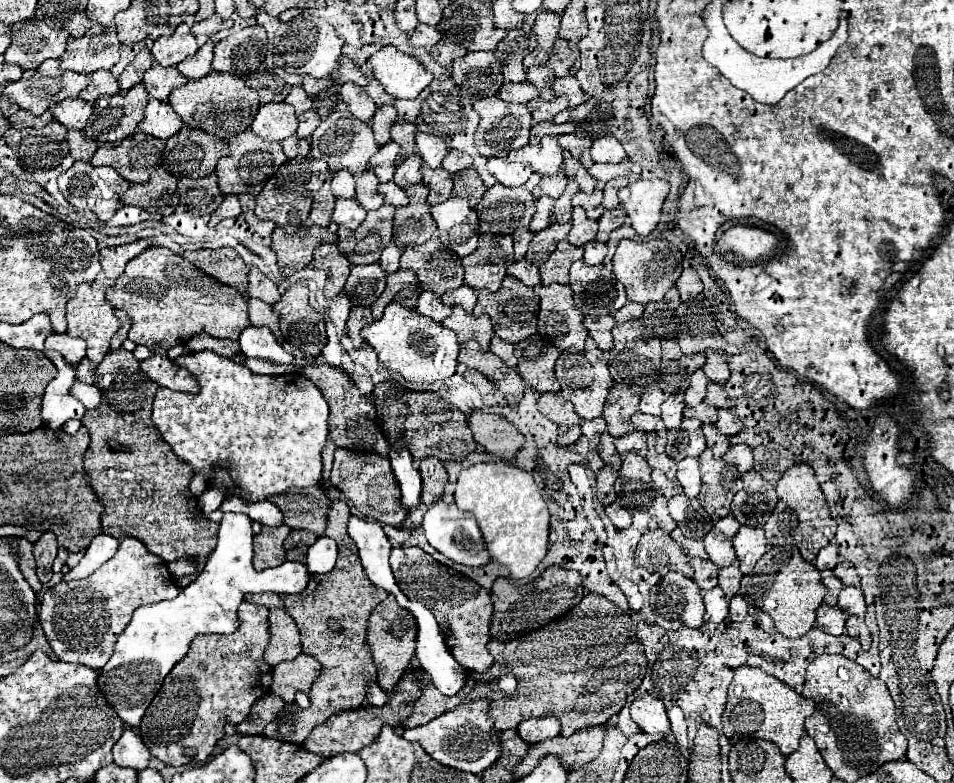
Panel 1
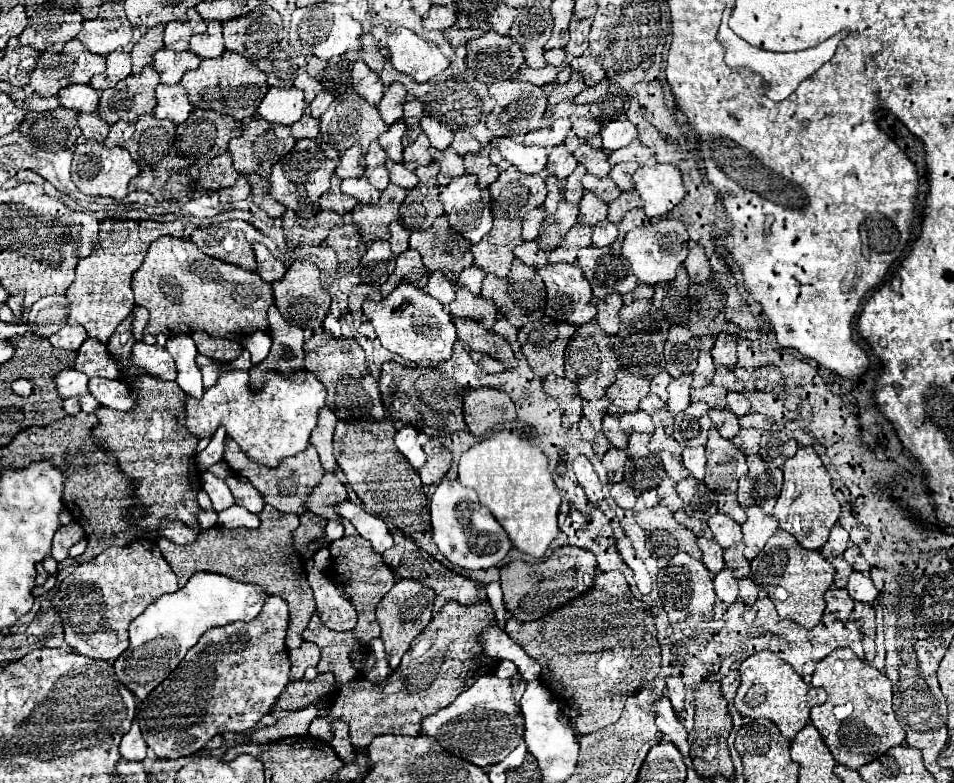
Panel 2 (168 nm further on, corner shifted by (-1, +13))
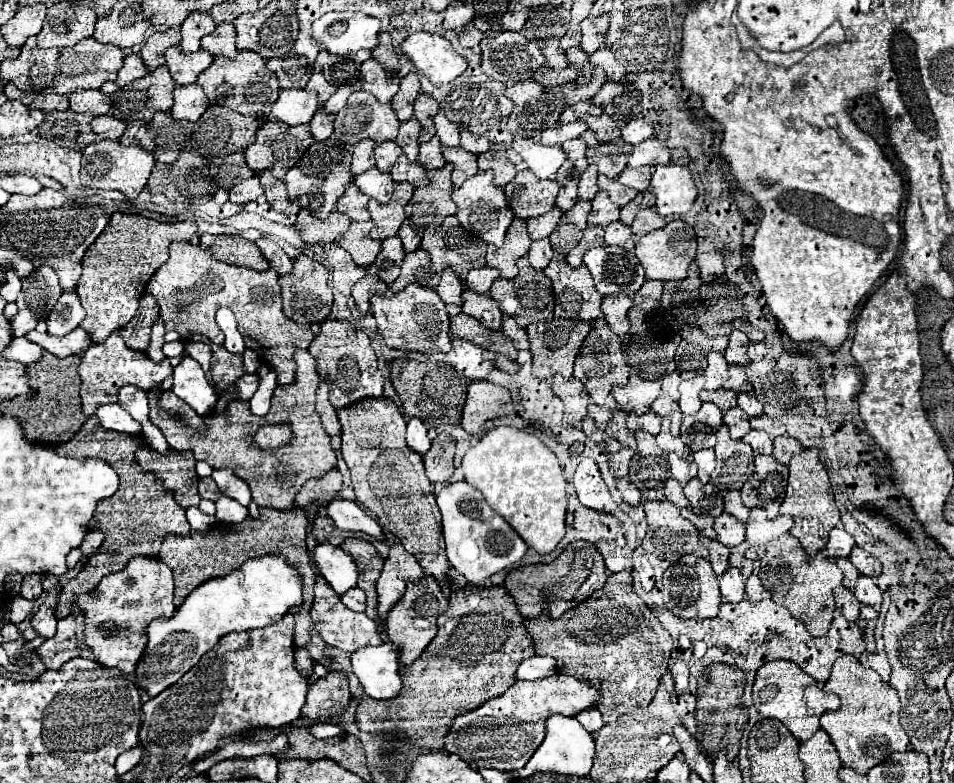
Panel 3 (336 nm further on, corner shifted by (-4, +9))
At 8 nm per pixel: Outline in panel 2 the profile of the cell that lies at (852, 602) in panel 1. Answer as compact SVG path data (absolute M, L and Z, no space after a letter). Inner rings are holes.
M851 573L849 577L849 585L847 585L849 595L855 601L863 601L863 603L873 603L877 599L877 589L869 577L869 573Z

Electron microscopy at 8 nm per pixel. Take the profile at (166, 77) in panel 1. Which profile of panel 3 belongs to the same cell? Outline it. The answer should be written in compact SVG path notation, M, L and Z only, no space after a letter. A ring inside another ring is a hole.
M170 47L166 53L166 67L170 69L170 75L176 85L190 85L196 81L196 77L210 67L214 57L206 51L196 51L196 53L182 53L178 47Z

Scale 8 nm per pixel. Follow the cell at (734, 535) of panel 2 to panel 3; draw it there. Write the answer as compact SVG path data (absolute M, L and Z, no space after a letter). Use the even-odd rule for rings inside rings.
M722 513L716 521L714 521L714 531L718 533L718 541L726 547L734 547L734 545L740 545L744 541L744 535L746 535L746 529L744 529L744 523L738 521L736 517L728 515L728 513Z

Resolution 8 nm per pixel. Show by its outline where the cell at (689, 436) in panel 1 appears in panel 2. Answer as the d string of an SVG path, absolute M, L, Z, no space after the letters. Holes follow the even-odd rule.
M691 403L687 411L675 415L673 439L679 441L681 445L705 445L709 429L711 429L709 405Z

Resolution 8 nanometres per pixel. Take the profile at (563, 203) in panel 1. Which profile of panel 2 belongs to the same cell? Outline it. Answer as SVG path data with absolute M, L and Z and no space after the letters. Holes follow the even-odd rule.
M579 165L565 181L565 201L569 203L579 203L581 197L583 197L583 185L581 185L581 177L585 175L587 171L583 169L583 165Z

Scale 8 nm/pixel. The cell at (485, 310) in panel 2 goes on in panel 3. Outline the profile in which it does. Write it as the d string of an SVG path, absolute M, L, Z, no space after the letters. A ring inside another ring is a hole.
M464 291L462 293L462 313L476 317L484 327L498 331L502 325L502 311L498 309L498 303L488 295L478 295L474 291Z

